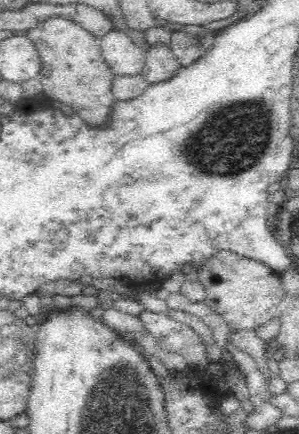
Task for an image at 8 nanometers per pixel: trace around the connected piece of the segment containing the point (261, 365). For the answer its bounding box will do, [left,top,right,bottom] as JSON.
[227,330,273,388]

